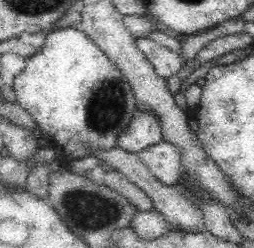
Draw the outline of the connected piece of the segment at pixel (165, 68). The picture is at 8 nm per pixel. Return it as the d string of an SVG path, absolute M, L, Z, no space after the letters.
M136 38L135 42L144 57L154 65L158 76L163 79L169 79L181 69L183 60L177 52L144 38Z

